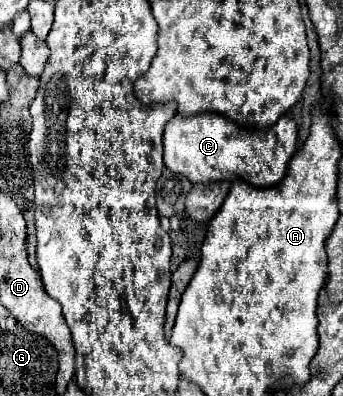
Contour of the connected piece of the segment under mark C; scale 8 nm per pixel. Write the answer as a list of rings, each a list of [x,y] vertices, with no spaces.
[[[199,113],[193,117],[175,115],[165,125],[165,167],[187,177],[191,183],[245,181],[253,187],[273,187],[287,173],[287,163],[297,151],[297,125],[283,115],[275,127],[267,131],[255,127],[239,127],[217,113]]]

